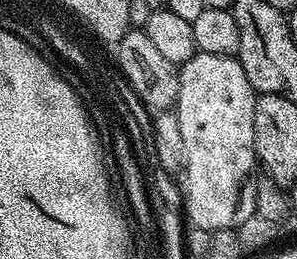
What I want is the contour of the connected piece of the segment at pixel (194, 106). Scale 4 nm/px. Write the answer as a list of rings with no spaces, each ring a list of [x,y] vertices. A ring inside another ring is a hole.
[[[196,52],[178,72],[177,114],[187,167],[187,189],[182,194],[185,217],[191,220],[192,226],[211,234],[218,229],[238,230],[239,225],[256,216],[255,88],[235,57]]]

